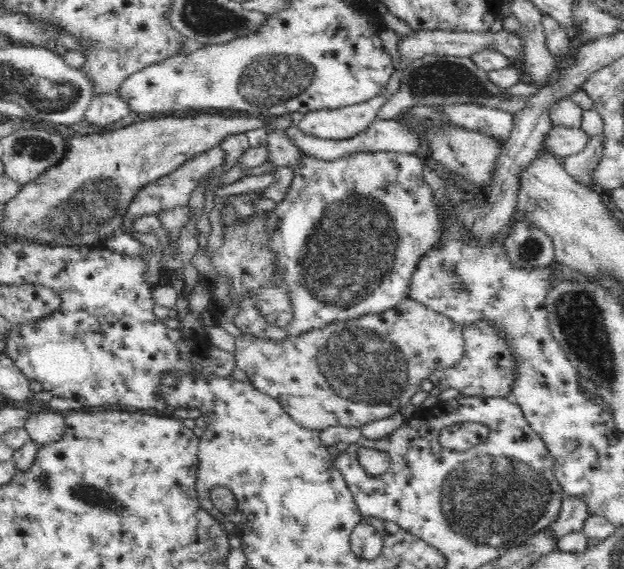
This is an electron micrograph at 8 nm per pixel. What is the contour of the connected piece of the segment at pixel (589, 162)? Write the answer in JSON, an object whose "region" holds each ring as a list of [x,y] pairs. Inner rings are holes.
{"region":[[[603,134],[599,137],[593,137],[589,140],[587,148],[579,152],[579,154],[561,158],[565,170],[585,188],[596,187],[593,184],[593,172],[595,172],[595,168],[597,168],[600,161],[602,138]]]}

